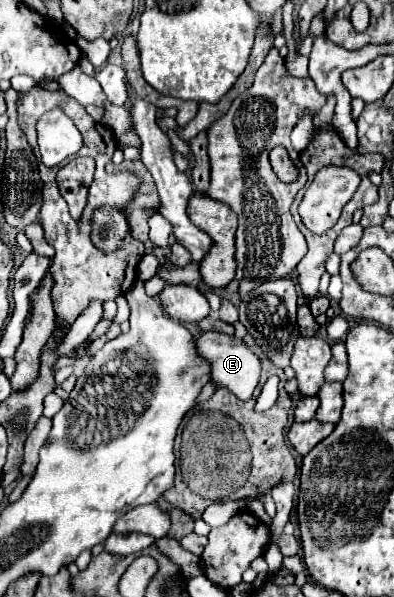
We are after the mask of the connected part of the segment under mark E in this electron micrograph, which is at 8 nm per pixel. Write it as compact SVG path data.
M209 331L203 333L197 339L197 349L201 357L211 361L211 379L217 383L217 387L227 387L231 389L239 399L249 399L259 383L259 373L261 373L261 359L237 337L229 337L219 331Z

